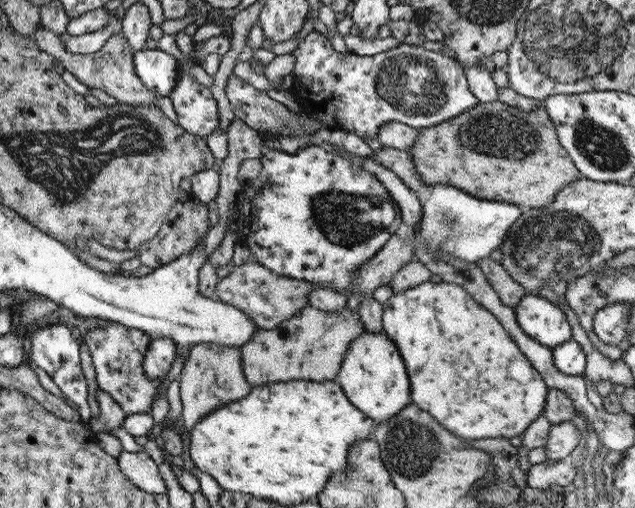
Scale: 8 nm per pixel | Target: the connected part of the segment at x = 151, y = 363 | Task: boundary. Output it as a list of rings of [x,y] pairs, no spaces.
[[[158,337],[156,340],[151,339],[142,360],[144,375],[148,379],[165,376],[175,355],[176,345],[174,345],[174,340],[164,337]]]

